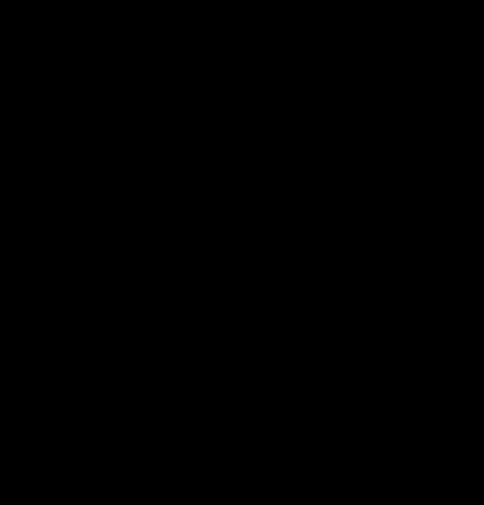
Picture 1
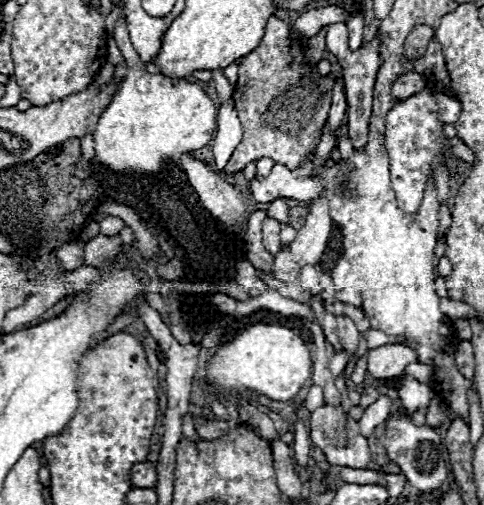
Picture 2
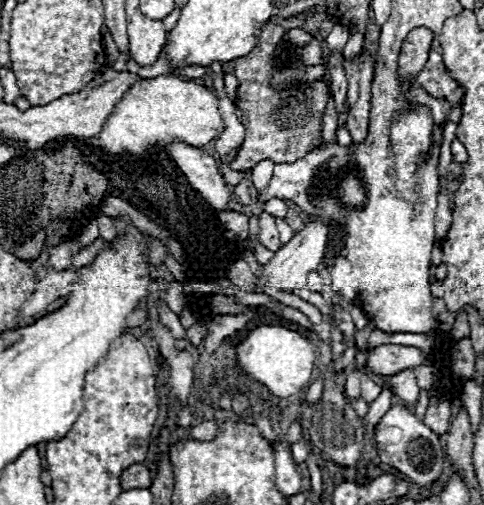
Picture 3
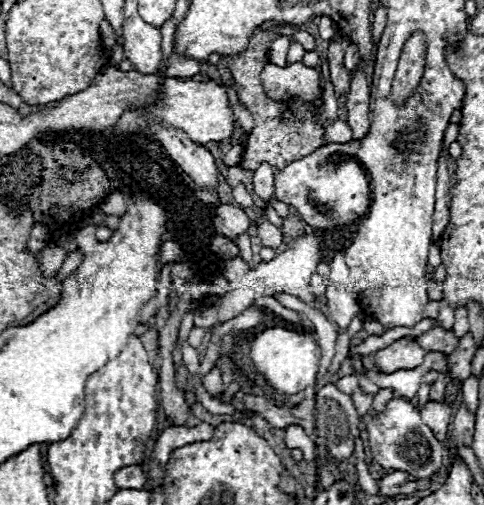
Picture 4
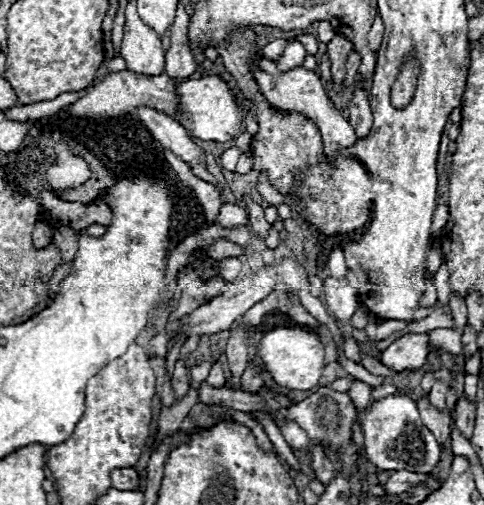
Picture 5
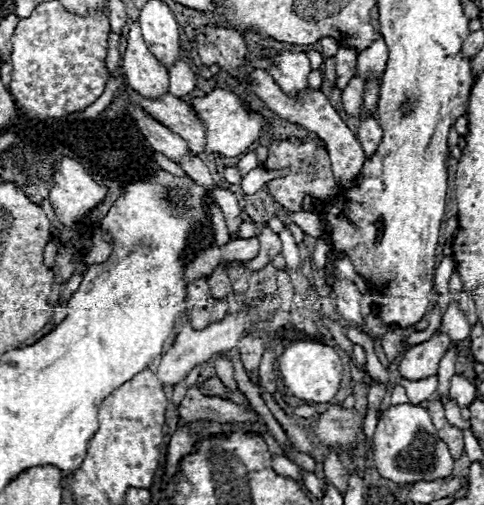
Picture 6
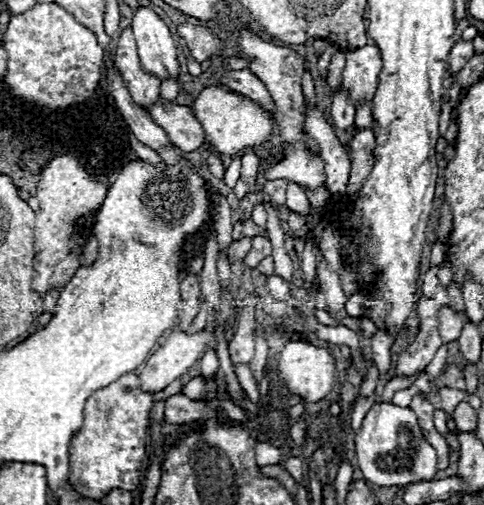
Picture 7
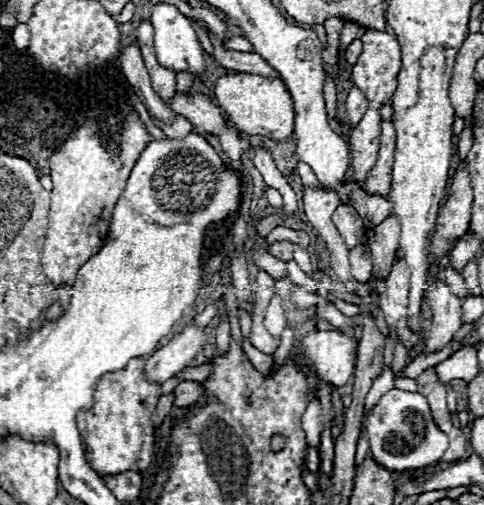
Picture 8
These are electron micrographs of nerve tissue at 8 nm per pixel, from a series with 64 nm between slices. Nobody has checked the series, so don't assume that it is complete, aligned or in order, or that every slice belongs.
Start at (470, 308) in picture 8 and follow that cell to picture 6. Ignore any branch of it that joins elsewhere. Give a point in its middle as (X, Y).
(455, 324)

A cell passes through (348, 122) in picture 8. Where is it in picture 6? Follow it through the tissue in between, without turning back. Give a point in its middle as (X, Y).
(353, 96)

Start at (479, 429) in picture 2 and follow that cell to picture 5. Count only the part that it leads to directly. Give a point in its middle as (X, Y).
(470, 381)

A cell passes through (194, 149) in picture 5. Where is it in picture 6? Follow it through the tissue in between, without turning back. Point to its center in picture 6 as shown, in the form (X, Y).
(163, 141)

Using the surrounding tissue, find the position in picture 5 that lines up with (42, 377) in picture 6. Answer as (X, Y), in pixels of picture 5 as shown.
(29, 355)

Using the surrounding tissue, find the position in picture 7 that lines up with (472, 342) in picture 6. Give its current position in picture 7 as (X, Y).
(460, 346)

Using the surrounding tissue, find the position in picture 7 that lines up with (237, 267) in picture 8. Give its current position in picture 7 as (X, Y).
(222, 282)

